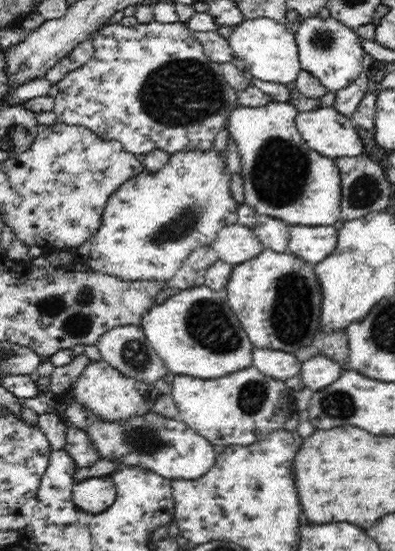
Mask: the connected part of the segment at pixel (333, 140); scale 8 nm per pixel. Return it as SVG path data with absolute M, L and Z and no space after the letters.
M333 107L301 111L295 122L303 141L323 156L338 159L364 154L358 127L351 117Z

